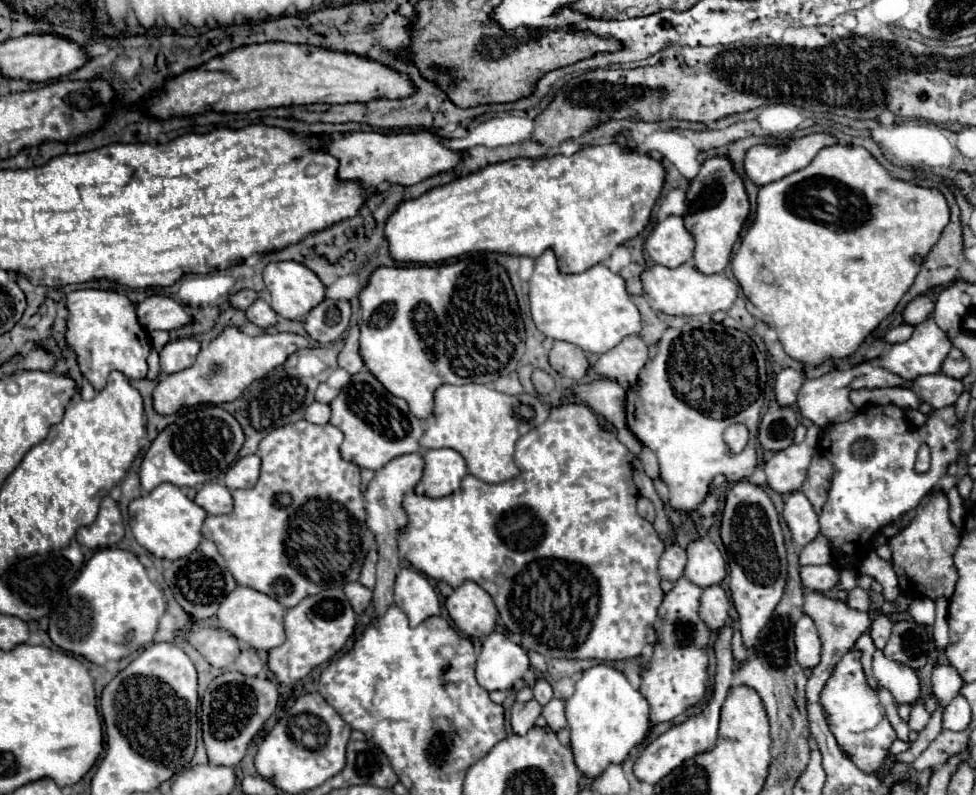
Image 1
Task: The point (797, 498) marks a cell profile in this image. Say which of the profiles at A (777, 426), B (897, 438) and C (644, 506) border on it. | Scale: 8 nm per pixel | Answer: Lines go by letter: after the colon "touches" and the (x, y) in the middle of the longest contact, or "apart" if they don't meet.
A: apart
B: touches (818, 523)
C: apart

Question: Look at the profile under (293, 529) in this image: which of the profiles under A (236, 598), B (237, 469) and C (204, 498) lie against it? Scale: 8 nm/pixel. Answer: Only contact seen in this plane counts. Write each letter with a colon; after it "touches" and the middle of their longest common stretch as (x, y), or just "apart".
A: touches (264, 593)
B: touches (258, 476)
C: touches (226, 513)

